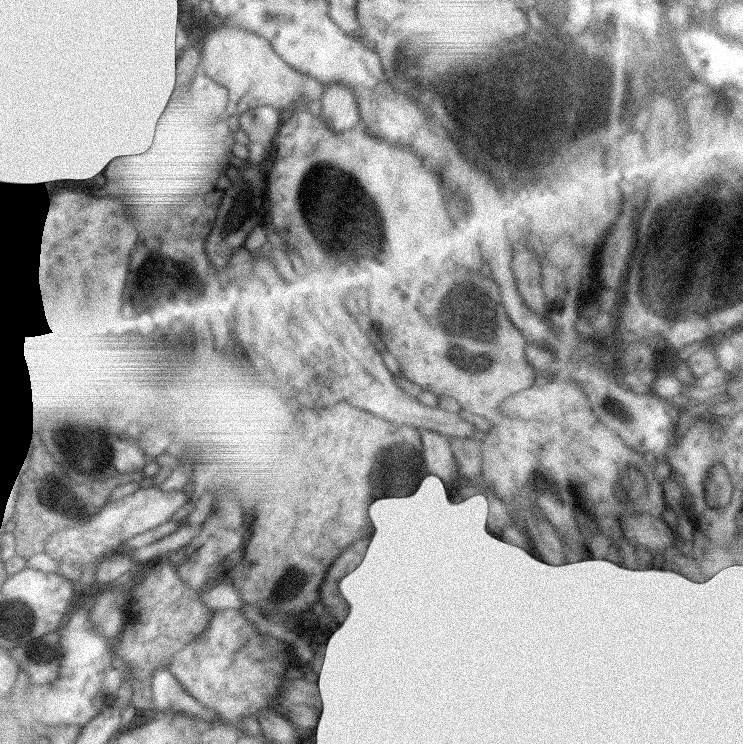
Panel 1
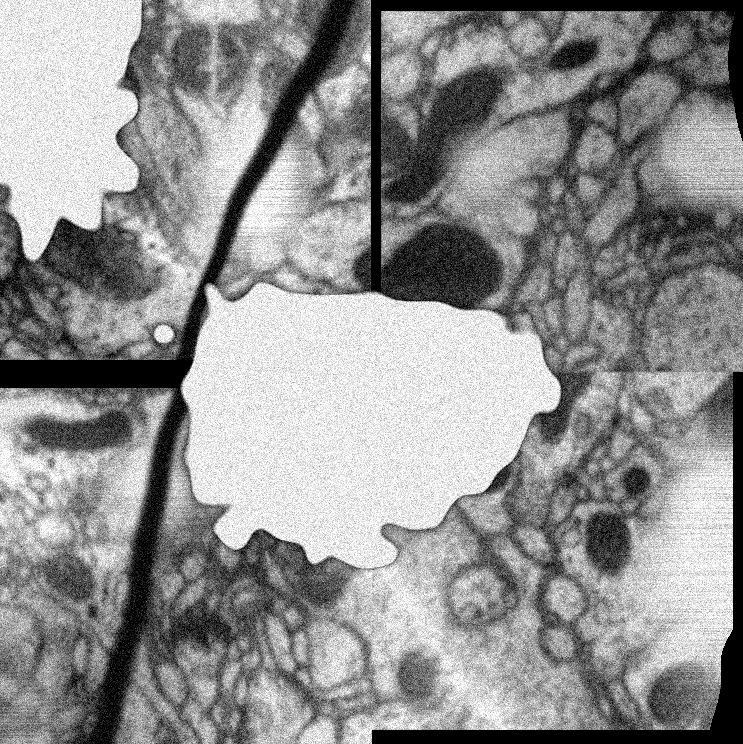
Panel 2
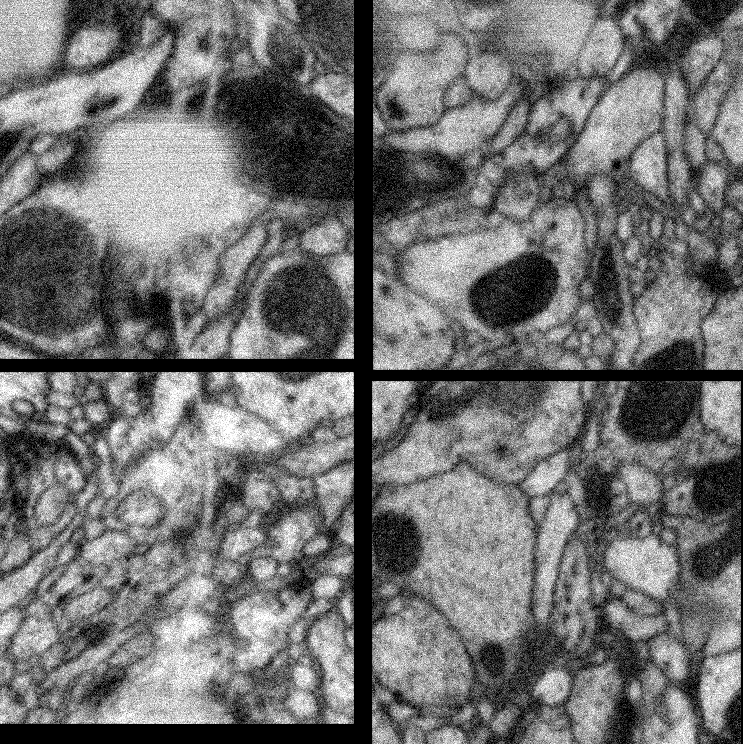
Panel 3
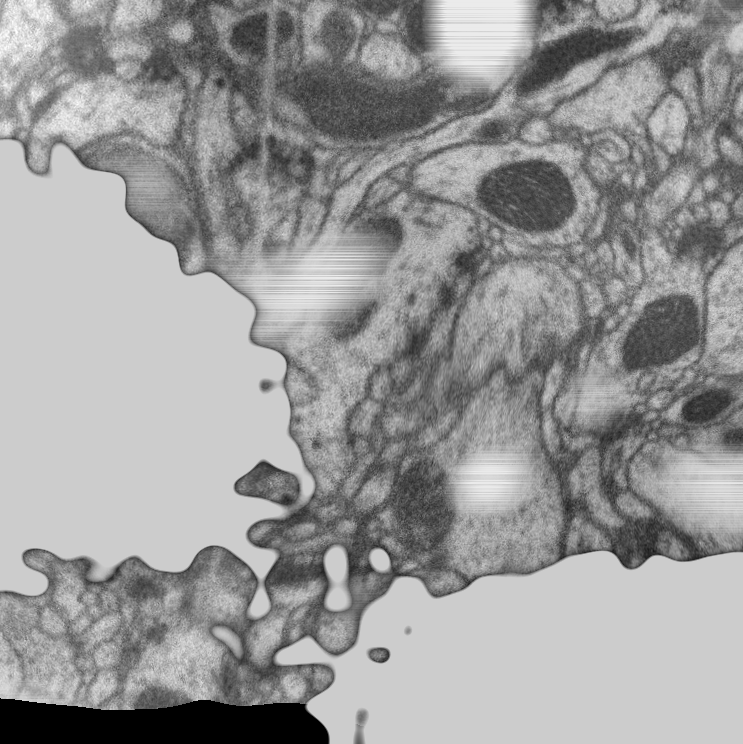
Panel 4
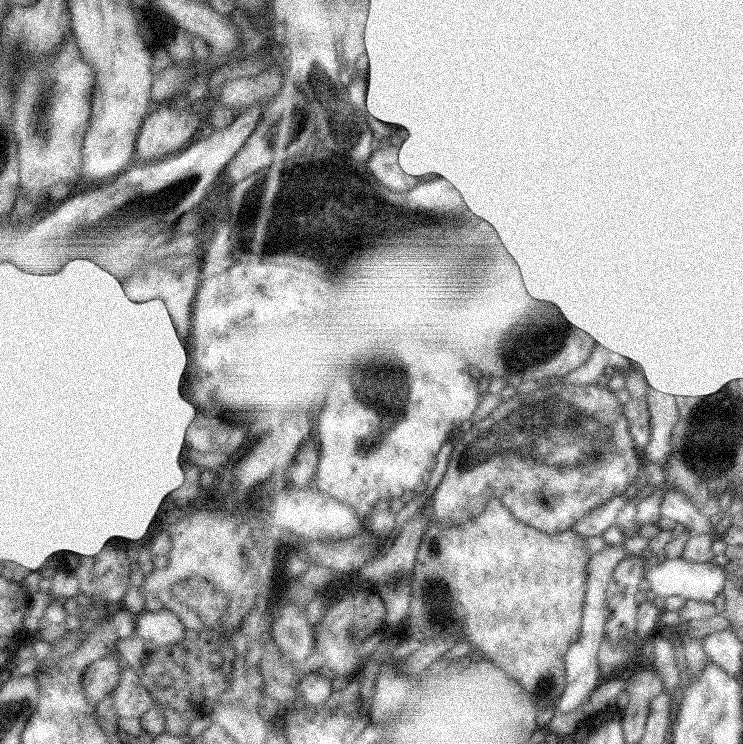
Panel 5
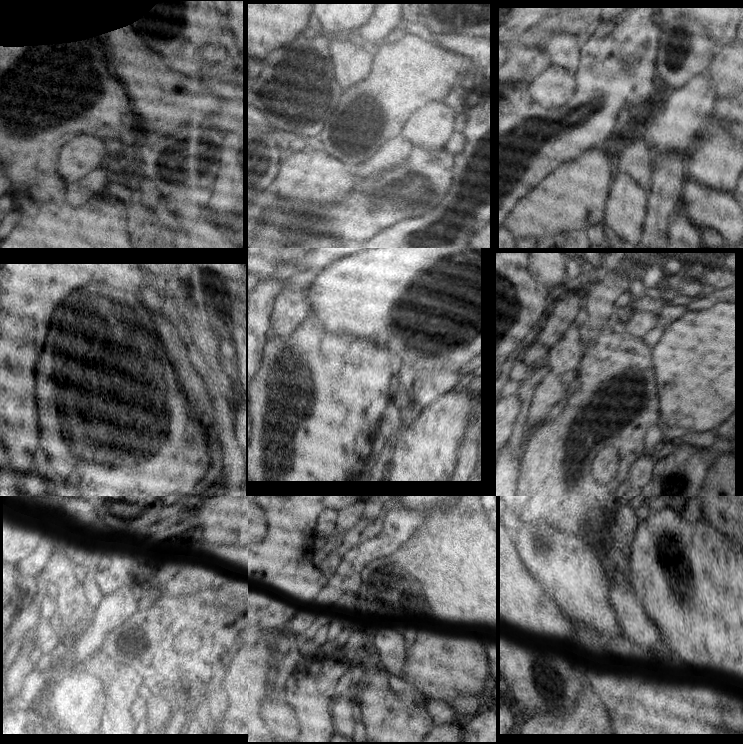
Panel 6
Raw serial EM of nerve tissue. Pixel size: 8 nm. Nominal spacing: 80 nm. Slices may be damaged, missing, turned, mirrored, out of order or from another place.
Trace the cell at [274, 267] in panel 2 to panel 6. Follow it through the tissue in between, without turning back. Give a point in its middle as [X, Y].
[292, 309]

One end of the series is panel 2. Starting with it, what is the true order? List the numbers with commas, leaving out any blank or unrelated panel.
2, 6, 4, 1, 3, 5

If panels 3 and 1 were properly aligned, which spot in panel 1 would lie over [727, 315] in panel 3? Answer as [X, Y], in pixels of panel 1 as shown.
[113, 223]

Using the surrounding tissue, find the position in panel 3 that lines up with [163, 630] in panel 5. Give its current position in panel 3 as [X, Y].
[102, 552]

